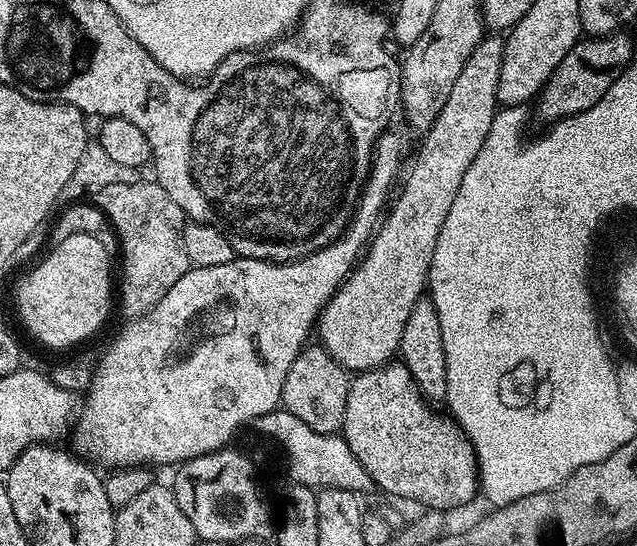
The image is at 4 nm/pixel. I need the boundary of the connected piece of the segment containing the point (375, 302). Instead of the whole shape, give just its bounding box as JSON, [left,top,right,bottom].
[318,32,505,372]

